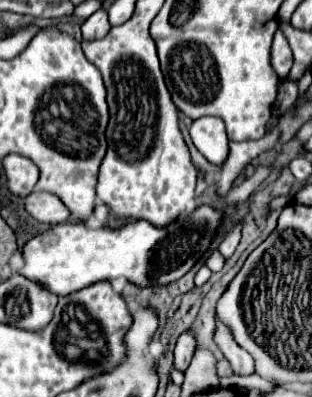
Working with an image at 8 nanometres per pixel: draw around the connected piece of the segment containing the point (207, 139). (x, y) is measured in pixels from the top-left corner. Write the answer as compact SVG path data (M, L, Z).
M206 116L198 118L190 126L194 146L212 162L222 164L228 158L228 138L224 134L222 118Z

